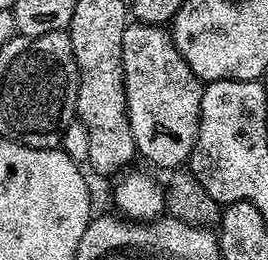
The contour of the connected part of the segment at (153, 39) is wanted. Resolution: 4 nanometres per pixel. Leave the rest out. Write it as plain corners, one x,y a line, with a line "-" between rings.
131,22
124,29
124,93
128,105
128,121
132,125
134,149
150,163
158,167
178,169
189,160
198,136
200,121
200,101
202,100
202,80
192,73
188,61
176,49
174,36
165,26
152,23

